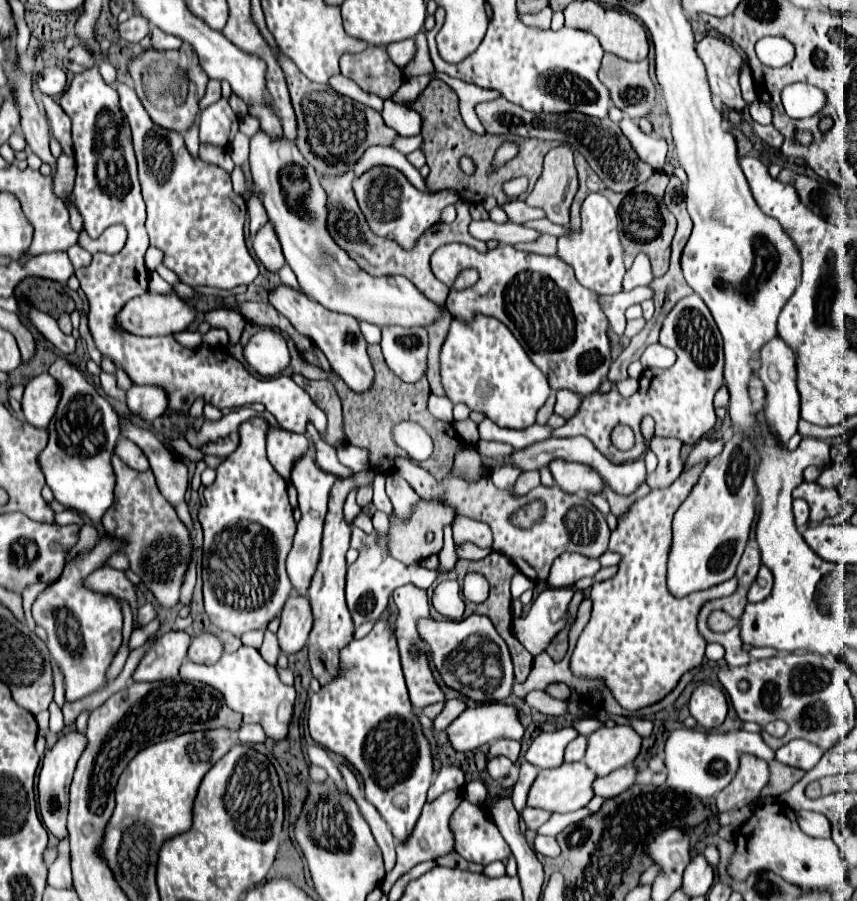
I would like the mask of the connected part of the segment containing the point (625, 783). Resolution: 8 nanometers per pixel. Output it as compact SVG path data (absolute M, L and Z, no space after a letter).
M626 765L622 769L612 771L610 775L596 777L596 781L592 783L592 791L598 797L610 799L610 797L616 797L618 793L622 793L624 789L628 789L634 783L634 779L636 779L636 769L632 765Z

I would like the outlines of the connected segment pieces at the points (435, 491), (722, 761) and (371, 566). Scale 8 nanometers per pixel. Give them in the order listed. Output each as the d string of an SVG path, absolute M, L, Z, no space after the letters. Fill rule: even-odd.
M398 457L396 459L396 473L400 473L410 487L424 499L444 499L450 507L456 509L458 515L472 517L476 521L488 523L494 533L494 551L506 555L528 579L532 581L546 581L552 561L564 553L586 553L586 557L600 557L608 549L608 525L606 517L586 499L580 495L568 495L558 485L554 487L536 487L526 497L512 497L510 489L496 489L488 477L482 477L478 483L464 483L456 481L452 477L446 477L444 481L436 481L426 469L418 467L416 463ZM530 501L542 501L544 503L544 517L536 521L530 529L520 529L512 523L512 515L526 507Z
M686 727L676 729L668 735L664 745L666 785L680 793L690 793L698 799L710 799L732 781L742 753L752 753L764 761L774 759L774 751L762 741L760 733L748 733L742 729L736 733L706 733Z
M355 526L352 527L350 547L359 551L358 559L352 565L348 565L348 573L346 573L346 605L352 615L354 625L362 625L364 621L376 621L384 613L384 609L388 607L390 595L396 587L412 583L420 589L428 589L438 575L452 570L454 563L458 561L456 553L454 553L454 543L450 539L446 539L444 549L438 555L440 557L439 569L428 570L418 564L406 566L396 559L392 559L386 543L378 543L374 533L366 535Z

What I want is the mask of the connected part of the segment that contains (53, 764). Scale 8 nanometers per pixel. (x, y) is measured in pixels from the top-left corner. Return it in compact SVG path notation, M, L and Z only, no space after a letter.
M76 729L62 735L54 747L50 751L46 751L44 761L42 761L42 769L38 775L38 805L40 805L40 815L42 821L46 825L46 829L56 837L56 839L64 839L68 837L66 831L66 813L68 813L68 789L72 783L72 775L76 769L76 763L82 755L82 751L86 749L86 735L78 733Z

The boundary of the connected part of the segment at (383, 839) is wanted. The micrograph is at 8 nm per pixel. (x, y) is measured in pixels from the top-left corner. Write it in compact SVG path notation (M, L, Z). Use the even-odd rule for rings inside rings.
M338 763L338 769L348 785L348 791L350 795L356 799L362 815L366 817L370 829L372 829L372 835L378 843L378 847L382 849L384 853L384 867L386 867L386 873L390 873L394 869L394 863L396 863L396 841L392 839L392 833L386 825L386 821L380 817L380 813L376 811L376 807L372 807L372 803L364 797L364 791L358 787L358 781L356 781L356 775L354 771L346 765L346 763Z

